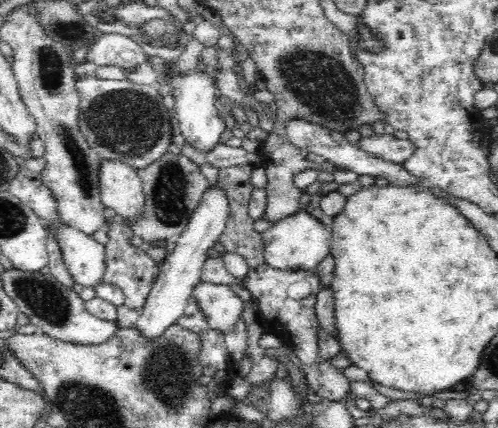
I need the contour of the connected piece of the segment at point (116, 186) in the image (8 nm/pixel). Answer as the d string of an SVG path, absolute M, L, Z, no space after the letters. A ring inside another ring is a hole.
M100 158L99 186L102 202L112 210L116 211L118 216L122 216L123 222L136 222L142 214L144 208L143 185L137 170L133 166L128 166L119 160L106 160Z

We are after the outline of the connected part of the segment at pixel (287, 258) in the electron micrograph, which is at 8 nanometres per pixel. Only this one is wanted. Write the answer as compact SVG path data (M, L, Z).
M305 210L296 211L292 216L283 218L274 222L272 227L264 232L261 232L262 240L264 241L264 257L265 262L272 268L278 270L312 270L315 269L325 256L330 253L332 232L326 228L316 217L310 215Z

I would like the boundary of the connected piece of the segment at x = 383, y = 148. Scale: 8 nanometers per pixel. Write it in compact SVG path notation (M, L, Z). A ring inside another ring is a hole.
M388 134L361 137L356 146L370 156L395 163L406 162L416 152L416 145L410 139L400 139Z

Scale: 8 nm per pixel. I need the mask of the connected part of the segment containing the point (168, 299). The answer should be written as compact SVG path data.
M220 184L208 188L200 204L195 208L188 222L187 229L175 239L176 246L173 252L167 254L163 260L157 279L150 289L148 298L140 313L139 320L135 323L136 331L145 338L158 338L170 326L173 326L178 317L183 316L183 310L189 296L193 294L195 286L201 280L201 268L209 258L208 250L219 241L220 234L224 232L229 215L229 202L226 193L220 189Z

